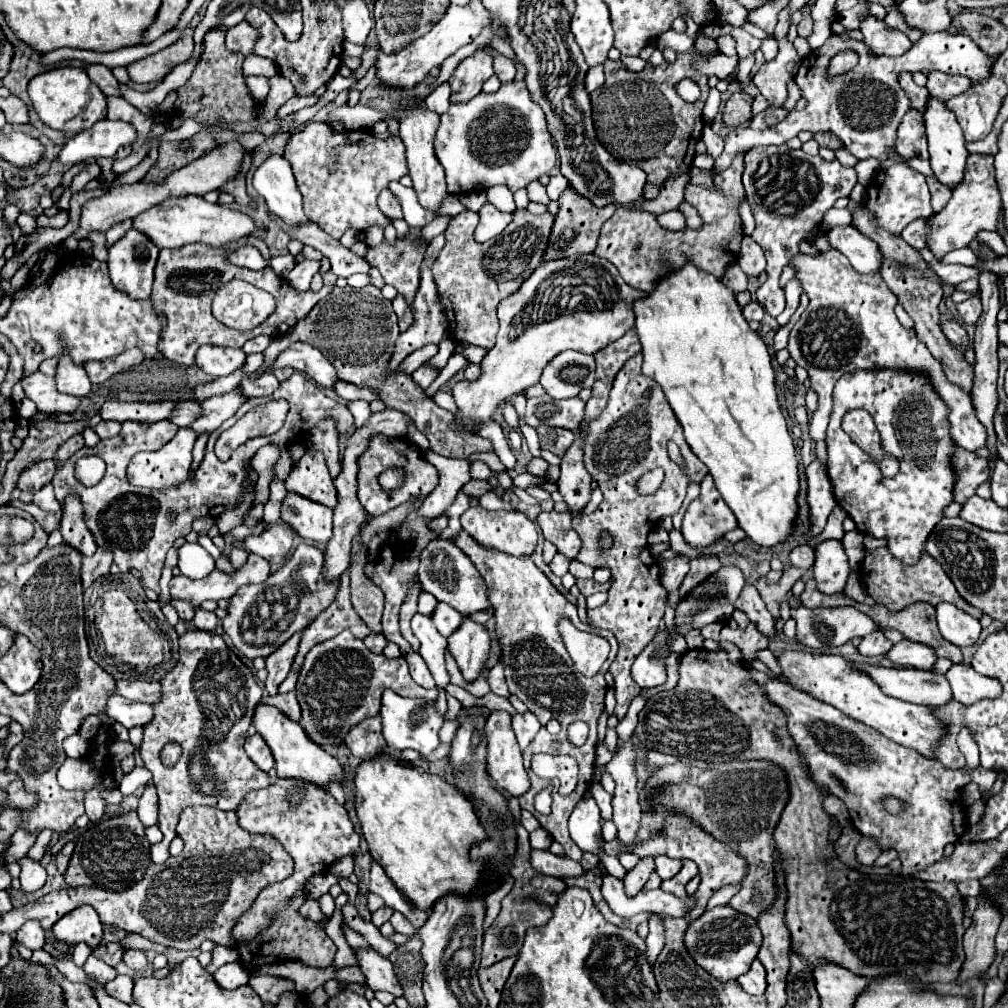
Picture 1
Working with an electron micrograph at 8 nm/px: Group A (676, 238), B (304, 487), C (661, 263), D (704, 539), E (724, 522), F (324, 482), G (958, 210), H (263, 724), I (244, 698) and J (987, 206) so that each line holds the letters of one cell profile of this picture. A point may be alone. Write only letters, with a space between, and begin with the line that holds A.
A C
B F
D E
G J
H
I

